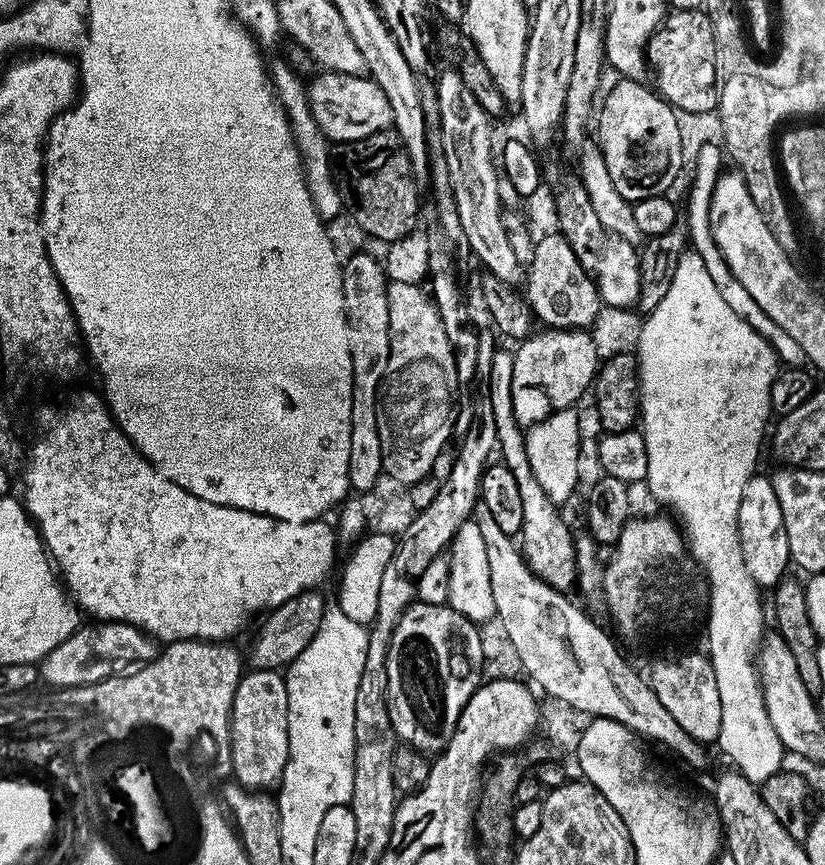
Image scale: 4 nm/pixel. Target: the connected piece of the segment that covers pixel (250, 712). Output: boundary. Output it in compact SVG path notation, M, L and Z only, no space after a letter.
M248 670L236 687L232 703L232 763L230 771L249 790L279 785L288 761L288 695L286 690L264 690L262 672Z

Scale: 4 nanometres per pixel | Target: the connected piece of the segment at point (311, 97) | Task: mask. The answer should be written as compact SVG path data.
M321 71L311 84L307 85L308 105L318 127L327 141L344 143L359 137L387 131L392 125L393 110L385 91L376 80L368 76Z

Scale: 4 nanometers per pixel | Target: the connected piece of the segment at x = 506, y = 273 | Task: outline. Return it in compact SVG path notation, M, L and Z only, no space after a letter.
M455 70L441 71L438 76L438 110L442 126L442 142L446 146L446 170L450 174L450 186L454 202L458 206L458 218L466 234L466 242L473 257L484 263L483 267L499 279L516 282L521 279L522 268L513 253L505 227L501 223L502 205L498 194L498 164L492 161L492 128L490 118L464 85Z

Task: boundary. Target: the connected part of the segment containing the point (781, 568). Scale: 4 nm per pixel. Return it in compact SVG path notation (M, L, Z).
M754 474L746 482L746 490L742 490L742 502L738 510L738 522L740 523L740 545L742 546L742 558L746 562L746 570L750 570L752 580L757 586L775 586L785 579L787 568L790 568L788 554L788 539L786 538L786 526L782 522L782 506L778 506L778 494L774 494L774 486L767 475Z

